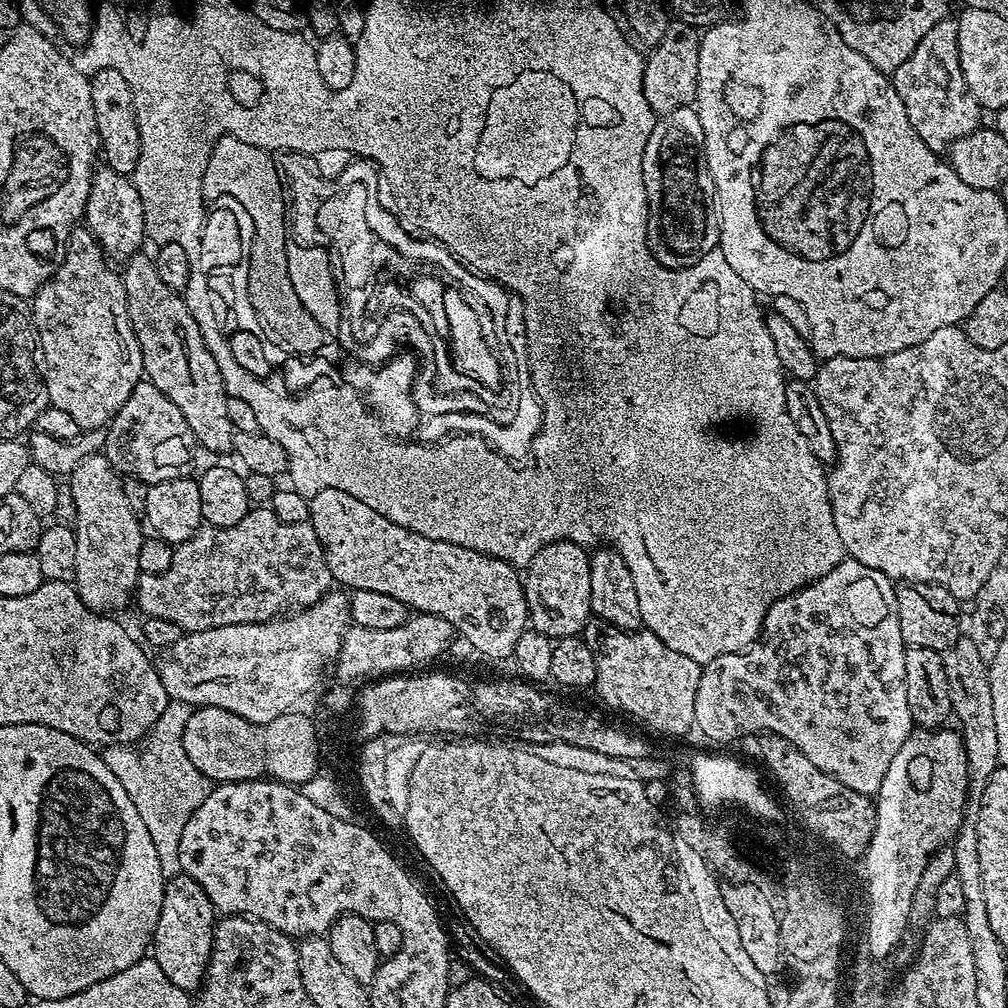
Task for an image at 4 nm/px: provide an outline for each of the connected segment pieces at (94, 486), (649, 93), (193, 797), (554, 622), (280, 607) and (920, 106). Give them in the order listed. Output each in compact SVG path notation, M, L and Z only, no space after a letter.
M85 456L83 462L72 471L70 489L77 506L77 524L74 529L78 542L78 566L74 587L87 608L97 614L116 614L121 611L116 604L116 504L130 504L130 496L120 485L121 473L112 467L107 456Z
M679 18L669 19L662 42L647 53L644 61L644 93L657 114L691 105L698 90L698 50L701 33Z
M170 702L156 725L142 739L137 740L135 744L112 744L105 747L108 749L103 749L102 752L106 766L110 766L118 782L122 782L126 794L130 794L130 802L134 802L134 807L138 809L146 830L150 830L150 839L154 841L154 850L158 850L158 862L162 862L162 874L166 878L181 875L178 848L182 842L182 832L190 822L190 816L202 806L202 802L206 802L209 792L214 787L213 781L204 776L202 770L198 770L198 766L194 766L194 762L190 762L186 754L184 731L192 714L193 709L189 705Z
M569 540L550 542L532 561L522 576L528 618L535 631L546 634L555 642L567 636L579 636L593 619L590 606L589 549Z
M268 506L253 507L238 526L201 526L189 540L175 545L174 549L173 564L164 573L139 573L134 604L144 611L145 617L174 622L185 633L218 626L261 624L299 612L301 608L314 606L334 584L324 547L311 523L284 522Z
M945 18L936 23L914 46L914 54L898 66L898 70L890 76L898 98L902 98L902 106L906 106L906 118L910 118L910 126L937 154L947 153L958 138L969 136L981 127L982 109L979 102L970 94L966 86L966 78L962 74L962 62L958 52L958 19Z

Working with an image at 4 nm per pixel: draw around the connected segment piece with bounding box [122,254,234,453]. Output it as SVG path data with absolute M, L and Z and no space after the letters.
M144 255L131 256L122 268L130 322L142 350L144 376L182 410L182 418L186 418L186 426L190 426L201 449L231 453L234 429L227 410L229 395L218 362L214 362L214 354L210 354L183 295L162 282L155 259Z

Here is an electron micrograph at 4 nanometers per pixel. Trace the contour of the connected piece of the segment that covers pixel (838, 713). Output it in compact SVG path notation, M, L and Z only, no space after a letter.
M846 558L821 580L774 602L760 639L751 648L722 654L701 667L694 698L696 728L706 739L720 744L773 732L794 742L818 770L838 778L842 786L875 797L894 754L902 750L902 742L914 730L910 698L906 698L905 647L898 624L896 584L882 570Z

